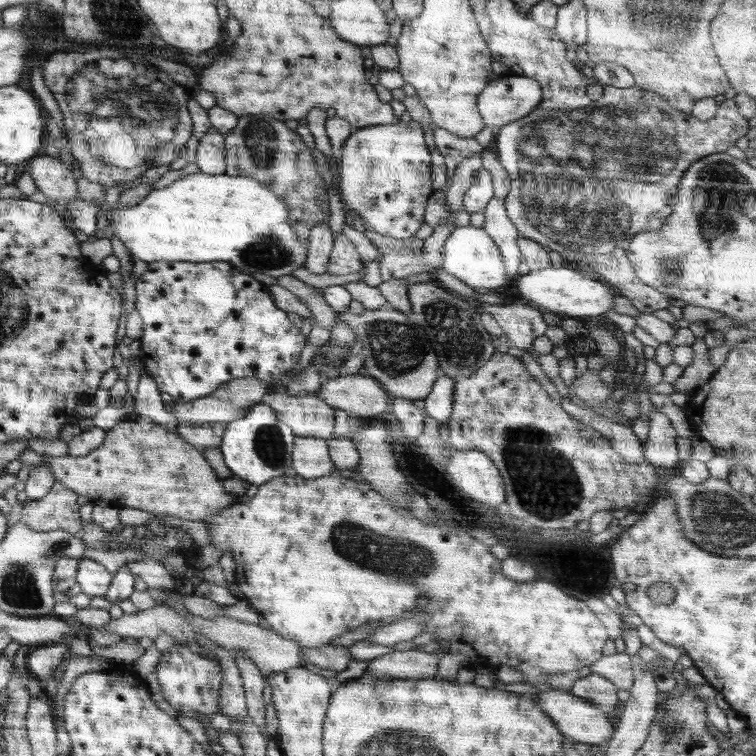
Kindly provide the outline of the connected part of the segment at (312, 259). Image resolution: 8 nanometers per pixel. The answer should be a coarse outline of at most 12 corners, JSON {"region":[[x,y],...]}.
{"region":[[319,222],[309,236],[305,268],[326,273],[332,231]]}

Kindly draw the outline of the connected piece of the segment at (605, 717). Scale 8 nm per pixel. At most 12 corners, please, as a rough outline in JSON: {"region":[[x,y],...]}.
{"region":[[558,689],[534,699],[575,743],[605,746],[610,714]]}

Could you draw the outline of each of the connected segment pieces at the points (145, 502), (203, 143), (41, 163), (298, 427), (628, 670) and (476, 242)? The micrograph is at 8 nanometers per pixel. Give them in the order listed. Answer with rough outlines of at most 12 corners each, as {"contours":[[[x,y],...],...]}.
{"contours":[[[148,417],[44,457],[92,502],[204,520],[230,496],[201,448]],[[214,127],[199,138],[195,163],[225,173],[225,136]],[[41,153],[28,169],[49,200],[77,197],[77,180],[59,158]],[[276,385],[261,404],[295,436],[332,438],[335,409]],[[625,652],[590,664],[620,690],[634,682],[632,659]],[[456,227],[442,271],[474,290],[506,286],[500,249],[483,228]]]}

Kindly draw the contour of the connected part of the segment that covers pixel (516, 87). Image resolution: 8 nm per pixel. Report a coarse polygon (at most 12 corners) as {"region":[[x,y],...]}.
{"region":[[511,73],[488,83],[476,108],[485,126],[529,115],[541,103],[536,80]]}

